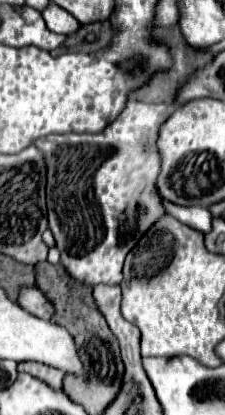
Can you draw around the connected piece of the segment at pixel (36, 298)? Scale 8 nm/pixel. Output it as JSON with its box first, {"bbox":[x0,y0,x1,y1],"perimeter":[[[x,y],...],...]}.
{"bbox":[19,286,53,320],"perimeter":[[[35,286],[33,288],[25,287],[19,294],[19,306],[25,308],[27,312],[31,312],[33,316],[39,316],[43,320],[49,320],[53,314],[53,306],[51,302],[39,292]]]}

